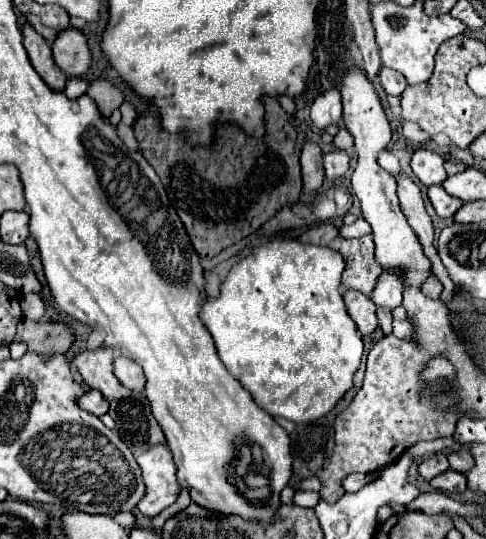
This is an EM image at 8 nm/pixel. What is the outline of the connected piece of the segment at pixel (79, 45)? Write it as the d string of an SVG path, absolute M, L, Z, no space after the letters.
M78 29L62 31L52 45L56 65L68 77L80 77L90 69L90 49L86 37Z

